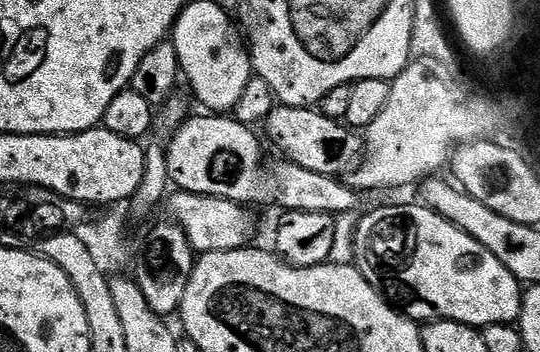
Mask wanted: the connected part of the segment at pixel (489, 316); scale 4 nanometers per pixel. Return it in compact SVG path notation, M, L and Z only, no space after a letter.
M421 203L416 204L417 205L385 205L382 209L371 210L366 217L362 216L360 220L358 220L353 259L357 269L367 279L367 283L371 283L371 287L381 290L385 300L388 301L393 308L418 323L458 321L464 325L472 325L474 327L514 324L521 316L521 299L523 296L522 282L517 281L515 275L511 275L511 271L507 271L507 267L503 267L503 263L499 263L499 259L495 259L495 255L491 255L491 251L487 251L487 247L483 247L475 239L471 239L471 235L467 235L463 230L455 228L449 220L443 215L436 213L435 210L426 209L424 204Z

